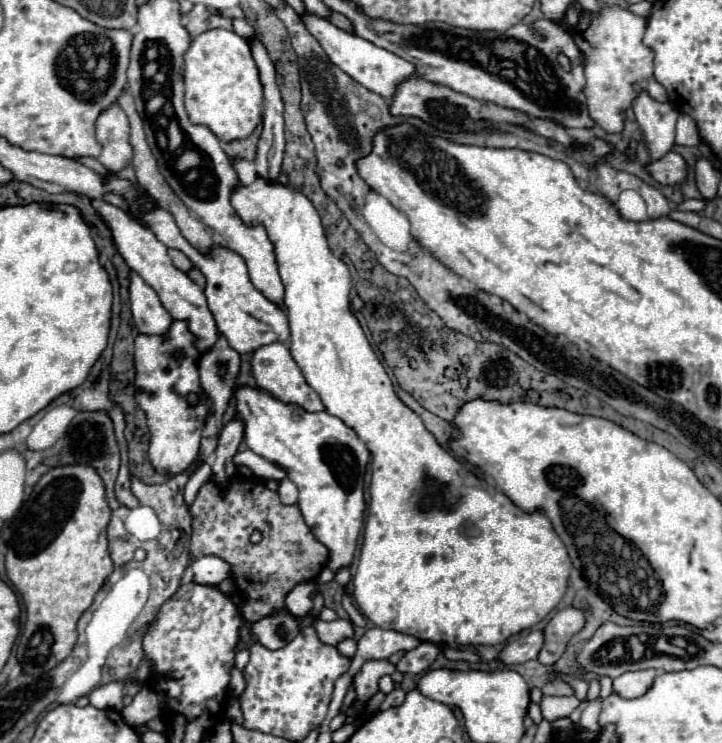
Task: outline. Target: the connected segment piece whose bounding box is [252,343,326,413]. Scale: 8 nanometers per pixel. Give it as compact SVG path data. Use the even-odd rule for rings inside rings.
M272 343L272 345L264 345L264 347L256 349L256 353L252 357L252 373L256 377L258 387L272 393L282 403L298 405L308 413L326 409L320 395L306 383L306 379L304 379L300 367L296 365L296 361L292 361L292 355L290 355L290 349L288 349L286 343Z

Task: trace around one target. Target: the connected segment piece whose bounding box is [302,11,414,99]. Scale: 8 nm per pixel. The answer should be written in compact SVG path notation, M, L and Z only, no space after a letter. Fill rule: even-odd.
M306 11L302 15L302 23L316 37L316 41L322 45L322 49L328 55L328 59L336 67L340 67L344 73L348 73L354 81L358 81L366 89L370 89L370 91L374 91L374 93L378 93L378 95L382 95L386 99L390 99L394 95L394 89L396 89L396 85L400 81L408 79L414 73L414 65L412 63L396 57L394 53L390 53L390 51L386 51L386 49L382 49L382 47L378 47L378 45L374 45L374 43L370 43L370 41L366 41L362 37L356 37L356 35L352 35L348 31L342 31L342 29L334 27L324 17L318 17L318 15Z

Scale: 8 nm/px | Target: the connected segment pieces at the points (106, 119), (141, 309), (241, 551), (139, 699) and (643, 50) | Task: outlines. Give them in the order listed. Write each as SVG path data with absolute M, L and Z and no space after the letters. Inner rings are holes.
M112 103L96 119L96 139L102 145L98 161L112 173L122 171L132 159L128 131L128 117L118 103Z
M132 271L130 283L130 307L136 327L142 335L166 337L172 327L170 313L162 307L156 291L144 283L144 279Z
M236 475L226 489L220 489L212 481L208 481L206 485L202 485L196 501L190 505L190 515L192 515L192 545L190 545L192 557L218 555L232 565L234 583L240 595L244 597L242 617L250 623L256 621L256 617L264 617L264 613L272 613L272 609L282 609L284 595L288 593L288 589L292 589L300 581L312 581L326 565L328 549L316 541L312 531L304 523L298 505L282 505L278 493L270 491L258 479L246 479ZM254 529L262 531L262 541L258 545L250 543L250 533Z
M142 687L134 701L122 709L122 717L130 727L138 727L154 719L164 705L164 695L156 693L152 687Z
M604 7L600 15L582 11L580 23L572 29L572 37L578 49L586 55L586 99L590 117L608 133L622 131L624 111L632 105L632 99L646 87L652 77L652 51L642 43L646 19L632 15L628 9Z

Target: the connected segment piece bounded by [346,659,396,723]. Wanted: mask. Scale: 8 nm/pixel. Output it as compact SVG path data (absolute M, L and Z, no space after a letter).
M370 659L370 661L366 661L362 665L362 669L354 677L356 699L354 699L354 703L346 711L346 723L354 723L360 715L364 715L368 701L380 691L380 687L378 687L380 677L384 677L388 673L394 673L394 671L396 671L396 667L390 665L388 661L374 661L374 659Z

